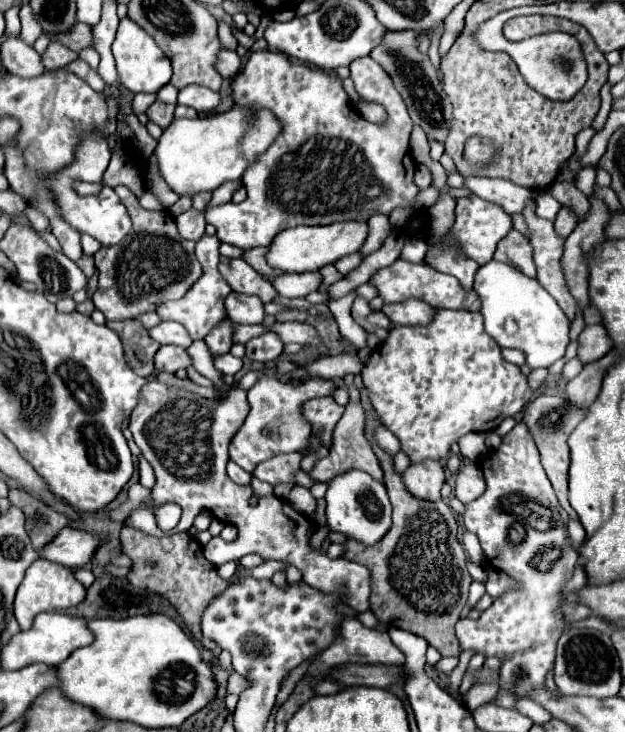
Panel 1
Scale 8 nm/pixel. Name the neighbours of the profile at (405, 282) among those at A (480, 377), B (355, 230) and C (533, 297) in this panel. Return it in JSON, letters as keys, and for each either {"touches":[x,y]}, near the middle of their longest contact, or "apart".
{"A":{"touches":[458,309]},"B":"apart","C":{"touches":[477,297]}}

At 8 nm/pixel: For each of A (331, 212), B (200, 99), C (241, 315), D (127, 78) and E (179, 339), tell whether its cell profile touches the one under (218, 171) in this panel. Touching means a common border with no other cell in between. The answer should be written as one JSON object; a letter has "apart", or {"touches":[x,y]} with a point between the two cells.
{"A":{"touches":[271,142]},"B":{"touches":[206,114]},"C":"apart","D":"apart","E":"apart"}

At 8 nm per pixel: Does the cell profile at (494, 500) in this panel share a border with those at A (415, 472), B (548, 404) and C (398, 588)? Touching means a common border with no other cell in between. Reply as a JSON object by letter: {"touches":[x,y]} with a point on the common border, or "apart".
{"A":"apart","B":{"touches":[545,470]},"C":{"touches":[457,636]}}

